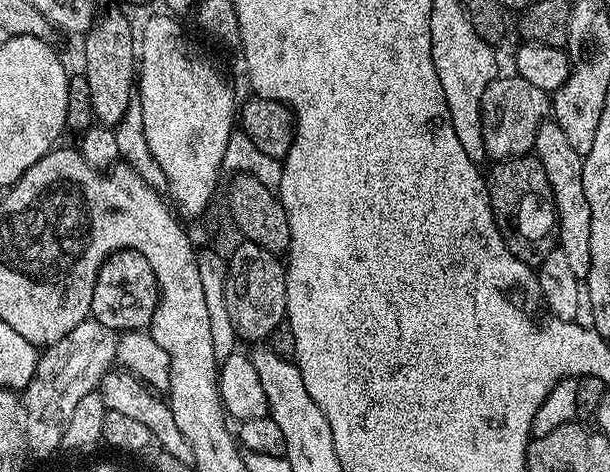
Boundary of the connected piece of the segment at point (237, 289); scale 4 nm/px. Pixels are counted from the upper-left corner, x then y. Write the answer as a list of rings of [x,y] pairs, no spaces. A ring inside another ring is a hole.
[[[242,241],[240,245],[241,247],[233,255],[228,255],[227,258],[227,273],[225,276],[227,316],[231,316],[231,324],[235,328],[238,339],[250,338],[251,341],[257,342],[261,338],[262,341],[268,339],[269,333],[286,321],[287,288],[285,287],[285,266],[278,255],[271,253],[269,250],[264,250],[259,244]]]

